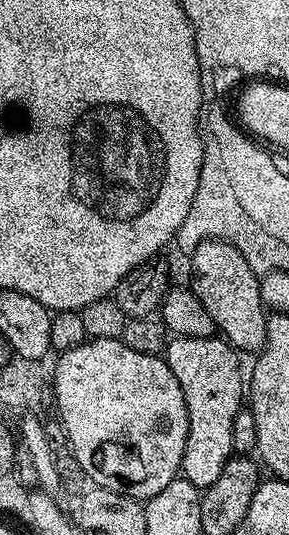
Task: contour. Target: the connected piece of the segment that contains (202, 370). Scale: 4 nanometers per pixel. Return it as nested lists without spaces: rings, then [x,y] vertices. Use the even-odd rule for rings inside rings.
[[[220,335],[202,339],[173,336],[162,356],[170,371],[174,371],[174,379],[178,379],[178,387],[182,387],[182,395],[186,399],[188,434],[180,464],[182,475],[203,491],[214,483],[214,479],[218,479],[218,475],[222,475],[226,463],[234,455],[234,419],[242,410],[246,397],[246,377],[240,374],[242,357]]]

